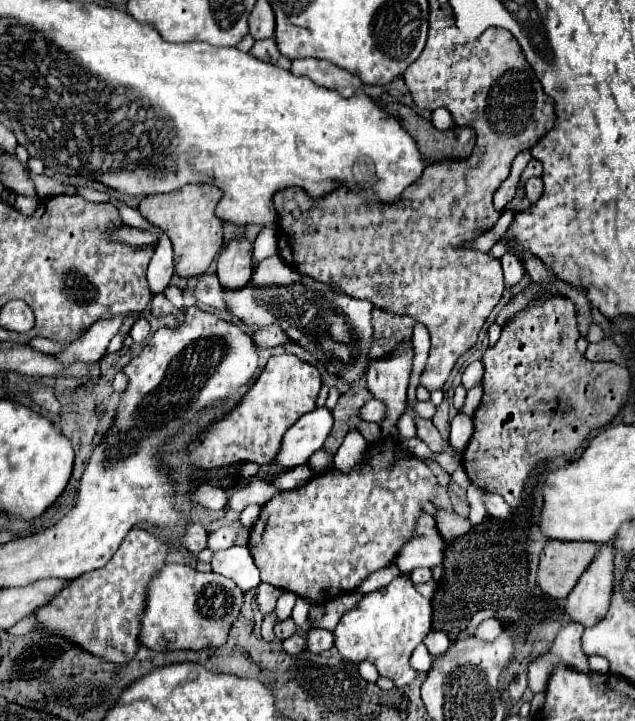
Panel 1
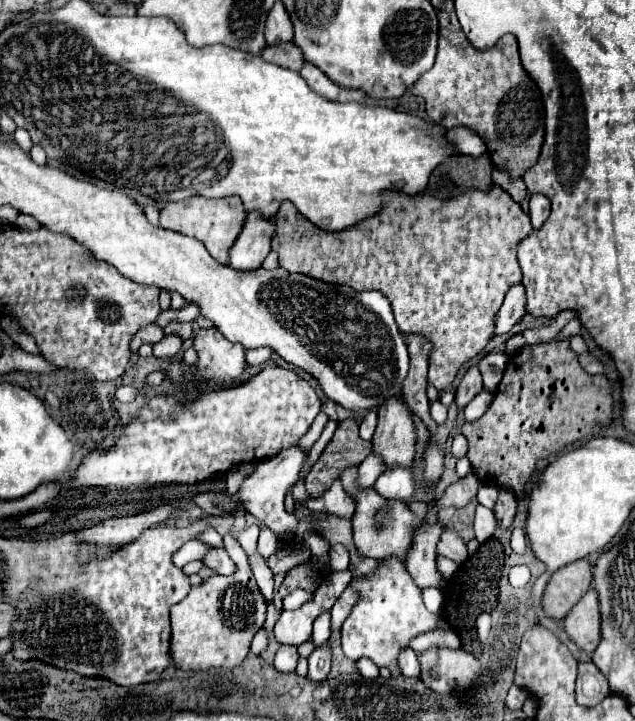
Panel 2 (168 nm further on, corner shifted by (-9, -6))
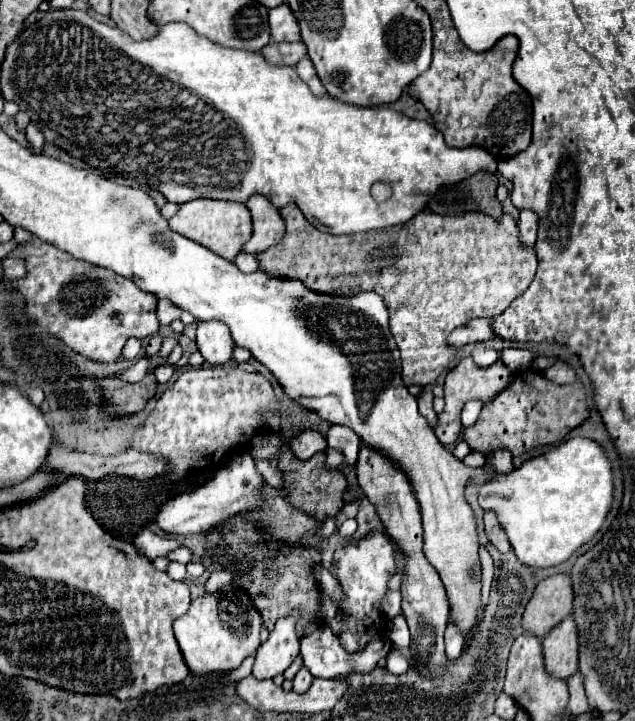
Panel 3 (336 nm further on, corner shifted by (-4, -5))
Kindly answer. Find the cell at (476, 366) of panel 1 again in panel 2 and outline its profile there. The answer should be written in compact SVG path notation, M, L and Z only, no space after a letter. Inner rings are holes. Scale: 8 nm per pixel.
M473 365L473 367L467 369L467 373L463 375L463 379L461 379L459 387L457 387L457 395L455 395L457 411L461 411L481 389L483 389L481 373L479 373L479 369Z

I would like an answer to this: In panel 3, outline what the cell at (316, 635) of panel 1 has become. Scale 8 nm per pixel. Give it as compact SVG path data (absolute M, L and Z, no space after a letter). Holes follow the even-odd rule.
M300 668L300 672L294 676L294 692L298 694L304 694L308 688L310 688L310 682L314 680L314 676L310 674L308 668Z

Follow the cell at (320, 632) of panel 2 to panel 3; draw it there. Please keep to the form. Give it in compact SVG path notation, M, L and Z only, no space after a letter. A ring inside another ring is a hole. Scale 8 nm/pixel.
M318 624L308 636L302 638L302 658L304 658L304 666L316 676L316 678L334 678L334 676L348 676L348 674L354 674L354 672L360 672L360 674L370 674L378 660L384 658L390 650L390 640L388 638L378 638L378 640L372 640L362 652L356 652L356 654L348 654L342 646L340 646L340 640L338 636L334 634L332 636L332 630L328 624Z

